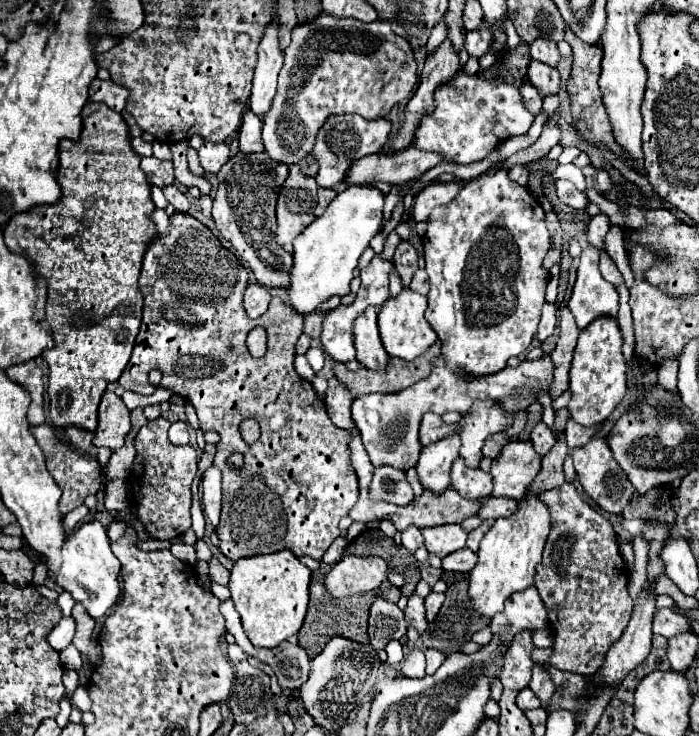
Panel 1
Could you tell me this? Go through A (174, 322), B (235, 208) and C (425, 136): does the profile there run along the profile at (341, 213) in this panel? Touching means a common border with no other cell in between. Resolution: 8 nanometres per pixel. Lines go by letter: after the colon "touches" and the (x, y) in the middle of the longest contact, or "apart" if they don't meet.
A: touches (294, 310)
B: touches (289, 269)
C: apart

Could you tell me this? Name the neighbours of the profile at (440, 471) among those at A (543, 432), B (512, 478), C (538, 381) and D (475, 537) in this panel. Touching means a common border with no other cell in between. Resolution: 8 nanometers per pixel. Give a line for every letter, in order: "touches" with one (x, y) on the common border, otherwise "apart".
A: apart
B: apart
C: touches (418, 455)
D: apart

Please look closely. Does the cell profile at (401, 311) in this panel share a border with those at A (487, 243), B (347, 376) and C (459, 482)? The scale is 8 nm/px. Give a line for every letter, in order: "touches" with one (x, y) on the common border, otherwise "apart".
A: touches (427, 319)
B: touches (415, 357)
C: apart

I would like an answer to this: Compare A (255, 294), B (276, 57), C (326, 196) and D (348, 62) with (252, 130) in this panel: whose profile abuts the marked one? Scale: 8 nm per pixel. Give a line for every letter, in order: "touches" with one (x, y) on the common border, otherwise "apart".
A: apart
B: touches (254, 114)
C: apart
D: touches (261, 137)

